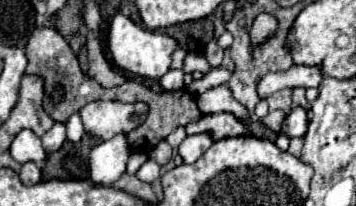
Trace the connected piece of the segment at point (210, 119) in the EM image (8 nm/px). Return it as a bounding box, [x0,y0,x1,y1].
[187,113,245,141]

